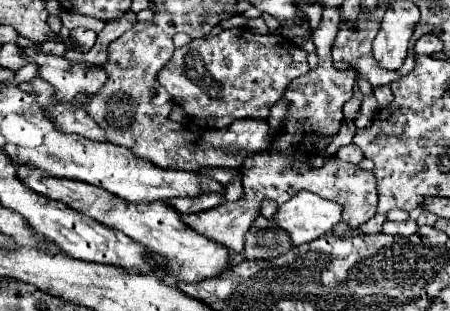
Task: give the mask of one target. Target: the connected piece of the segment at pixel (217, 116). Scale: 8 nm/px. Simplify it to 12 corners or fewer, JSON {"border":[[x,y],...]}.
{"border":[[229,28],[157,80],[193,124],[269,116],[307,52]]}

